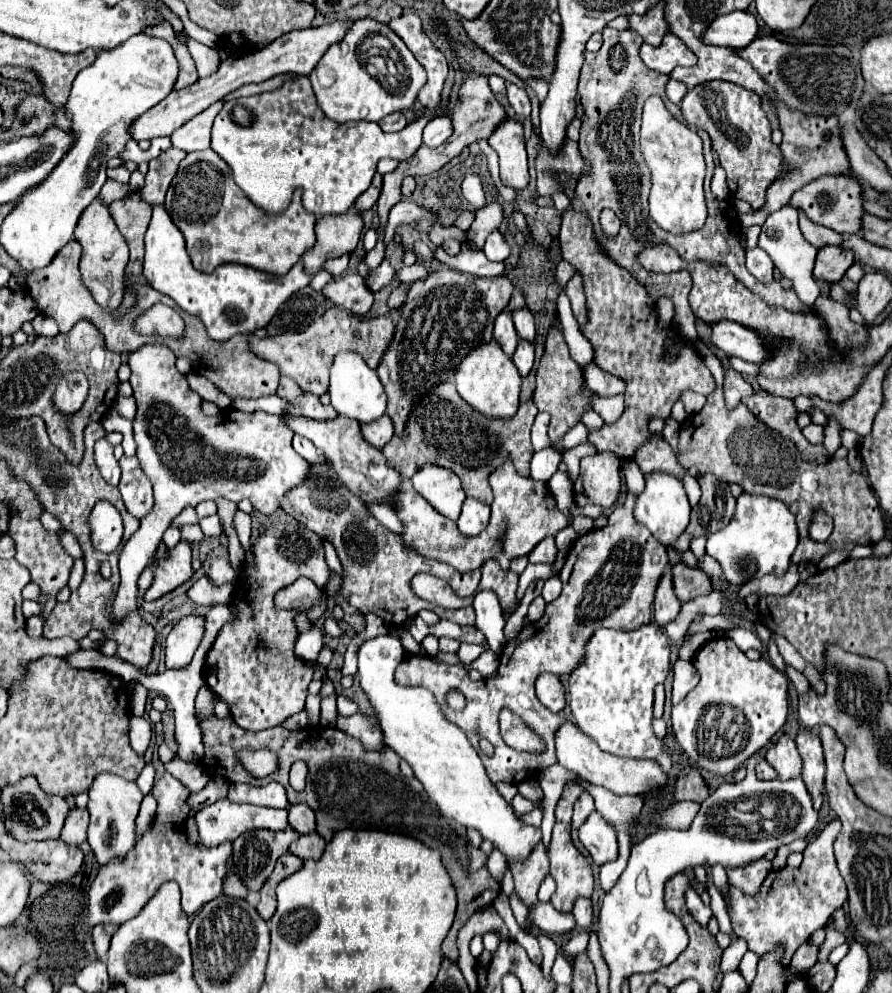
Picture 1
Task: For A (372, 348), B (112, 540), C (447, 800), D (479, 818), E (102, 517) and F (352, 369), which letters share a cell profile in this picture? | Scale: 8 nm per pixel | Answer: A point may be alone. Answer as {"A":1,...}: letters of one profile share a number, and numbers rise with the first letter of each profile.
{"A":1,"B":2,"C":3,"D":3,"E":2,"F":4}

